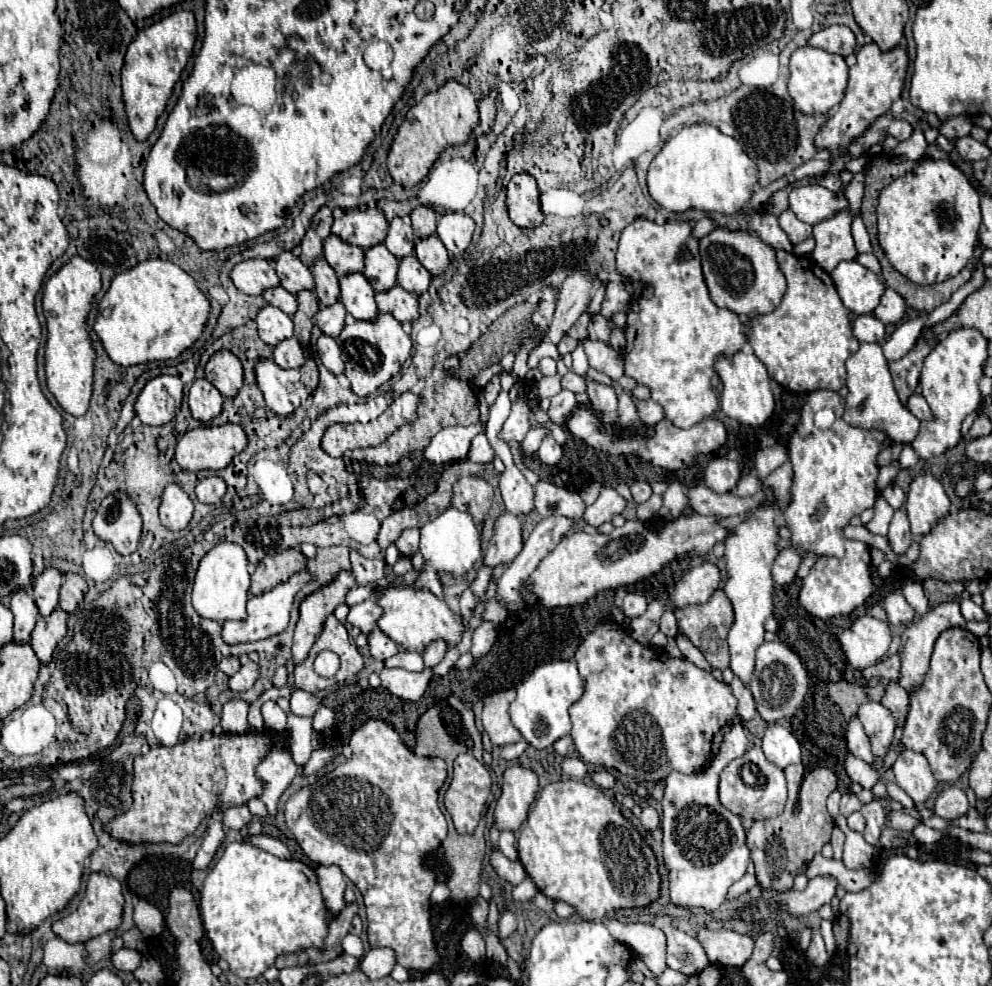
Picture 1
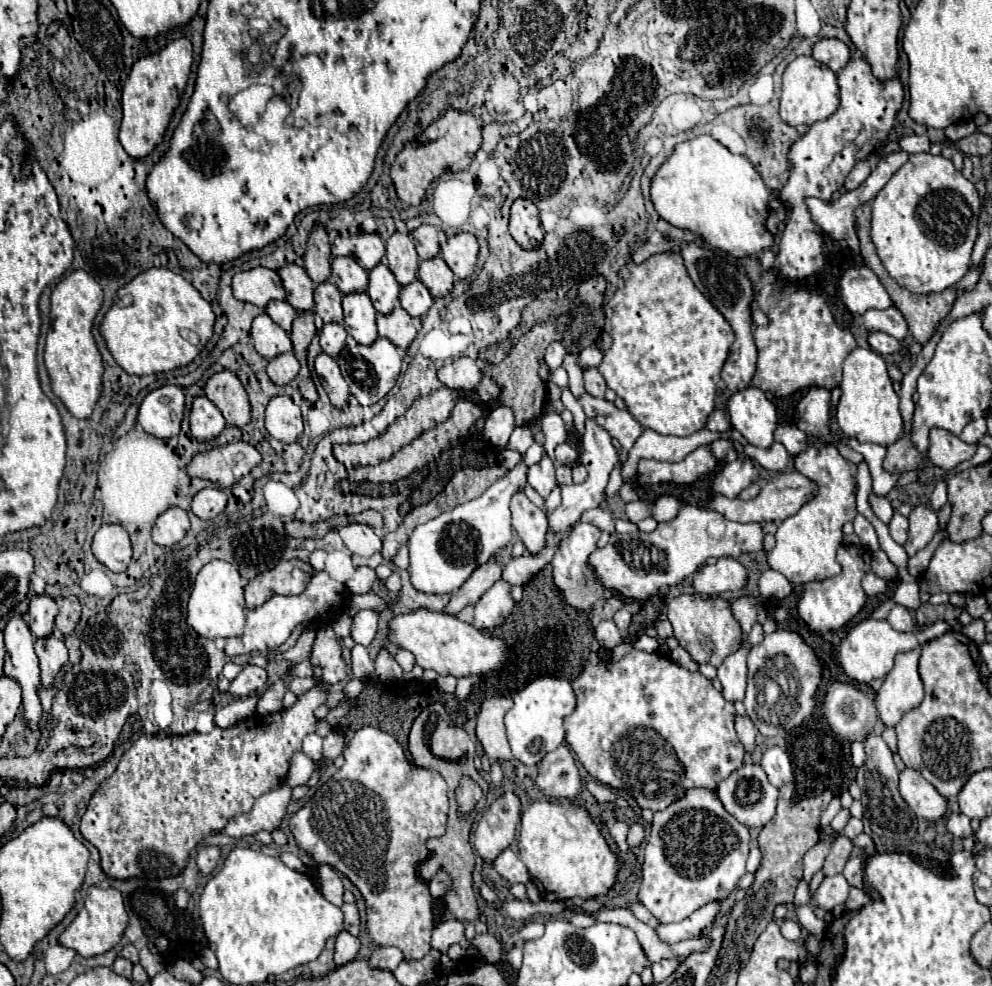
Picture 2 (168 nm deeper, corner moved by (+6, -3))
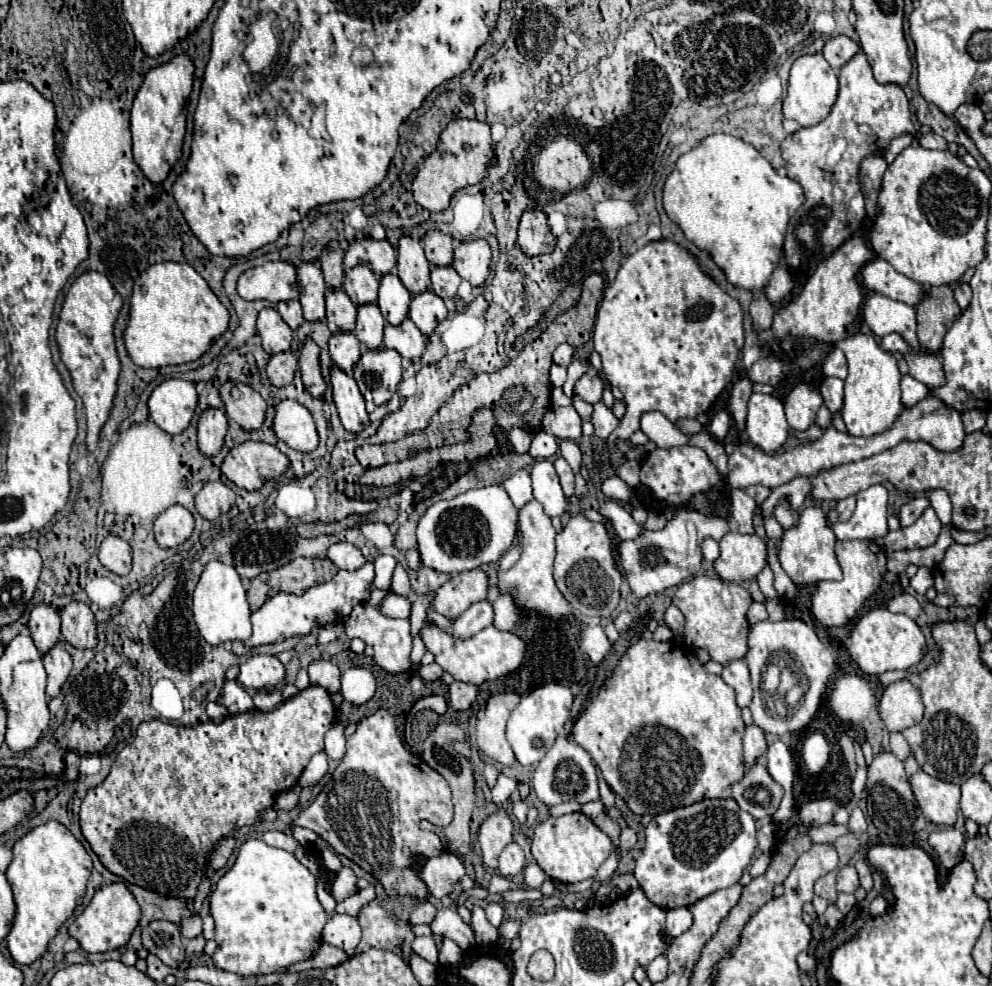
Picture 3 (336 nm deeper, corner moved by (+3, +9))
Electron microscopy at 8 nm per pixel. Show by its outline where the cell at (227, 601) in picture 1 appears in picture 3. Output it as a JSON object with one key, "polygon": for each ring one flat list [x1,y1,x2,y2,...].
{"polygon":[[211,560,205,564,201,580,193,592,193,618,199,628,199,634,209,644,223,644,233,640,247,640,251,636,251,610,245,598,243,582,237,570,219,560]]}

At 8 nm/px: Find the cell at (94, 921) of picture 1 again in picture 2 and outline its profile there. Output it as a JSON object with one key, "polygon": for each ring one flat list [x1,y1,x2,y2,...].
{"polygon":[[94,886,94,888,90,888,90,892,86,896,82,912,78,912,78,916,72,920,72,924,60,934,60,944,64,944,66,948,72,948,82,958,98,956,98,954,112,950,120,942,126,926,128,926,128,914,124,908,122,894,116,888,104,890,104,888]]}

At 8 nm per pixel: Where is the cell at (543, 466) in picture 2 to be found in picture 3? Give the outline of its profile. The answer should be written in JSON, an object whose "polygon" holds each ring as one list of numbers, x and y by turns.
{"polygon":[[535,460,531,466,533,478,533,496,543,504,549,516,561,516,567,506,567,498,559,486,557,472,553,462,549,460]]}

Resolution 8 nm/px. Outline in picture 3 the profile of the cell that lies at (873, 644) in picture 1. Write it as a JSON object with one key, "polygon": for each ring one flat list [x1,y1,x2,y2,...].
{"polygon":[[887,608,869,610,853,626,849,636,849,654,865,674,883,674,887,670,907,670,921,662,925,636,915,620,905,614,893,614]]}

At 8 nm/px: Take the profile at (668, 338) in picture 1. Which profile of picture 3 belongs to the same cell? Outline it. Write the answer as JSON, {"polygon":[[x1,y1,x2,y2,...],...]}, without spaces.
{"polygon":[[657,240,629,254,621,264,615,282,605,290,593,334,595,350,601,354,603,374,609,384,623,394,627,404,619,428,607,438,609,448,615,446,617,438,627,440,637,430,637,420,645,412,657,410,671,422,697,418,699,414,709,412,733,376,743,342,743,310,739,302,705,276,687,250,673,240]]}

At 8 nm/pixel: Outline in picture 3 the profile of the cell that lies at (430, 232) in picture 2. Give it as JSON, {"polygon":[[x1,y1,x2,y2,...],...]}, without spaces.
{"polygon":[[429,230,423,238,423,250,427,260,433,266,447,266,451,264,453,258,453,244,451,244,451,236,441,232,441,230]]}

